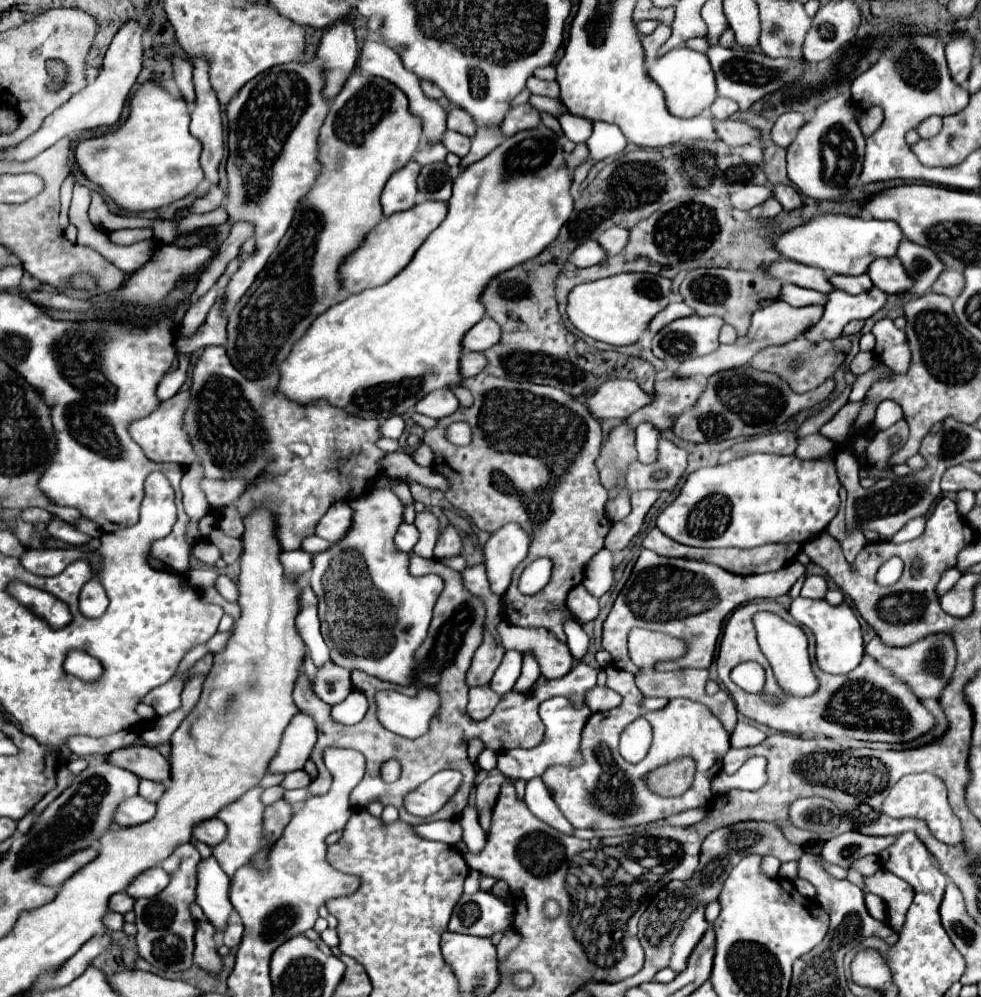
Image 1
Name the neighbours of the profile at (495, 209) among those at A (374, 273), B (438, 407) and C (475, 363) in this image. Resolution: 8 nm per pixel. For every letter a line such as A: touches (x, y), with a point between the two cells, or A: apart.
A: touches (410, 260)
B: touches (427, 394)
C: touches (459, 366)

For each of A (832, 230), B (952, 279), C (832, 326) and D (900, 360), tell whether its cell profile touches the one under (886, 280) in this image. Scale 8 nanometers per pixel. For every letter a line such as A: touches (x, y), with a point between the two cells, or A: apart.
A: touches (879, 257)
B: apart
C: touches (881, 290)
D: apart

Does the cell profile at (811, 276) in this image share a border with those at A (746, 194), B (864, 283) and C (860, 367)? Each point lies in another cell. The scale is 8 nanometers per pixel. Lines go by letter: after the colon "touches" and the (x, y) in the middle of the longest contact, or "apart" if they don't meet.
A: apart
B: touches (831, 282)
C: apart

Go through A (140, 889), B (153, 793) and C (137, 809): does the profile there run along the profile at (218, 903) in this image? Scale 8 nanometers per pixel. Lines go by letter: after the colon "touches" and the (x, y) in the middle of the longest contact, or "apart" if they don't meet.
A: apart
B: apart
C: apart

